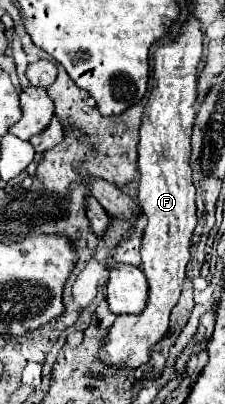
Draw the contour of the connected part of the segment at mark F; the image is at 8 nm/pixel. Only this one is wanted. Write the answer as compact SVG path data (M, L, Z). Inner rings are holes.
M195 17L183 25L181 35L155 51L153 91L145 105L139 141L139 205L147 217L147 229L141 241L143 273L149 283L149 301L141 315L119 315L109 329L99 361L115 369L137 369L151 359L155 343L163 339L169 329L171 309L179 301L185 267L189 261L191 235L197 223L195 215L195 185L191 181L191 129L195 123L195 87L197 63L201 61L201 29Z

